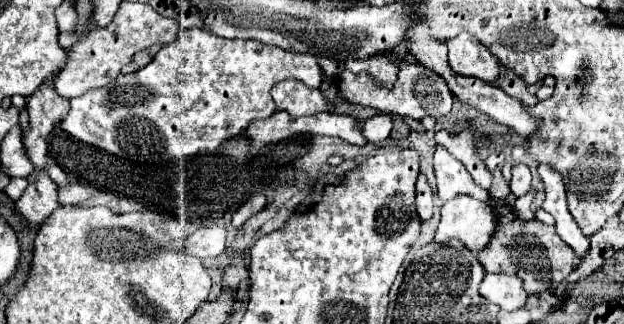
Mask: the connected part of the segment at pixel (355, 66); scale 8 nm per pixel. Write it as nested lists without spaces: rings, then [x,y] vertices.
[[[372,56],[366,60],[346,60],[346,66],[352,72],[368,72],[376,76],[382,84],[392,86],[396,78],[396,62],[398,60],[388,60],[386,56]]]

